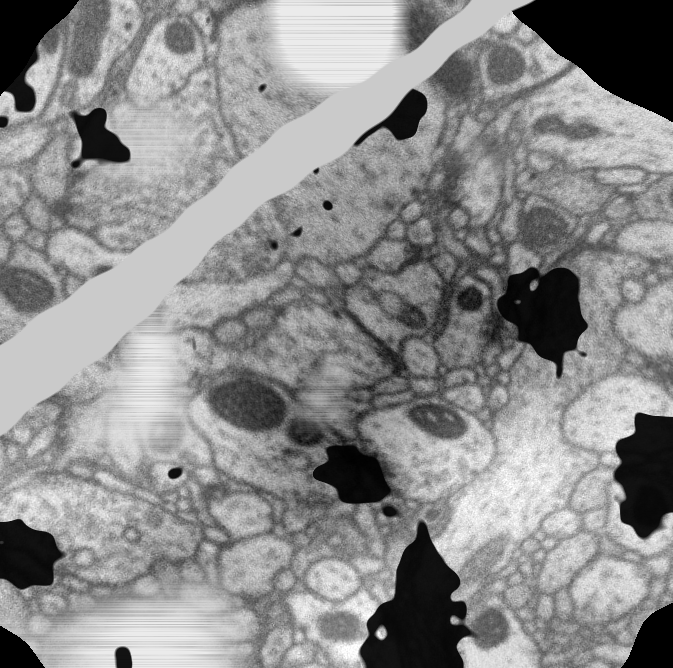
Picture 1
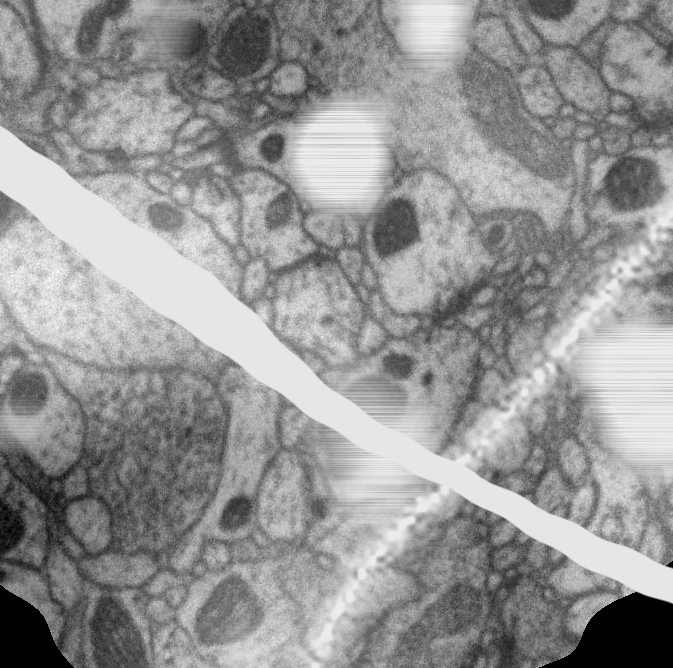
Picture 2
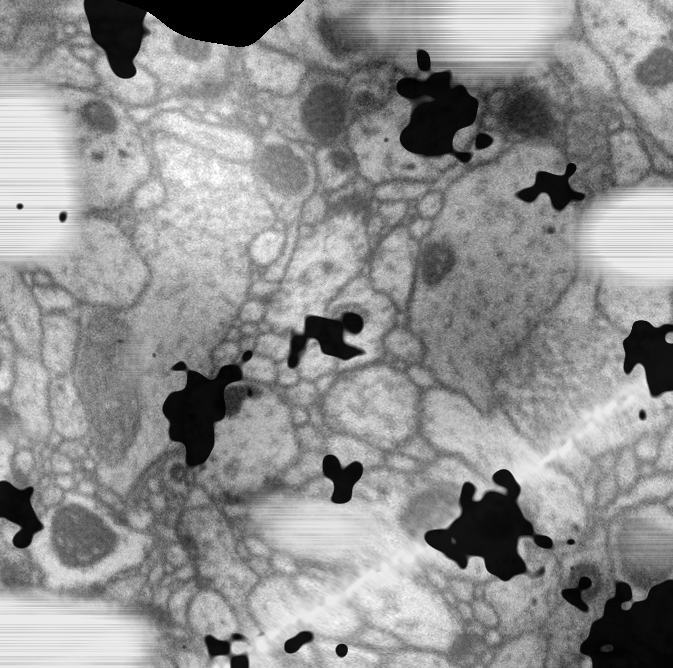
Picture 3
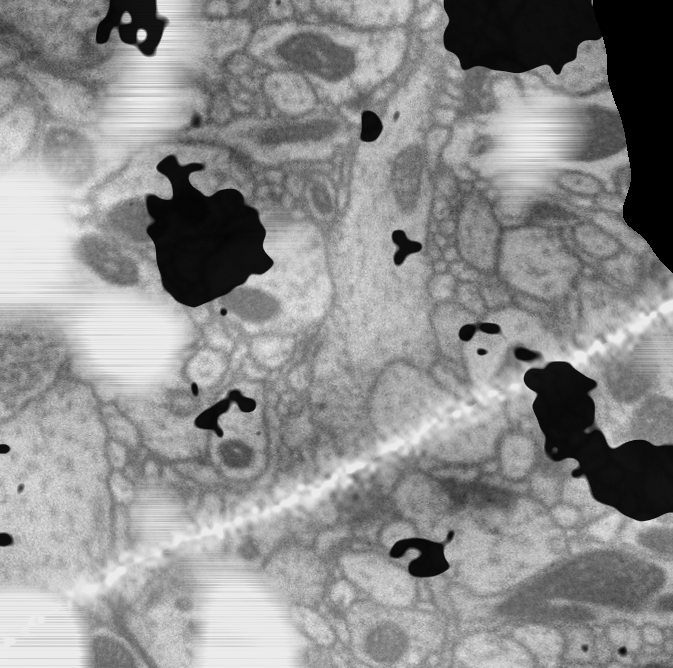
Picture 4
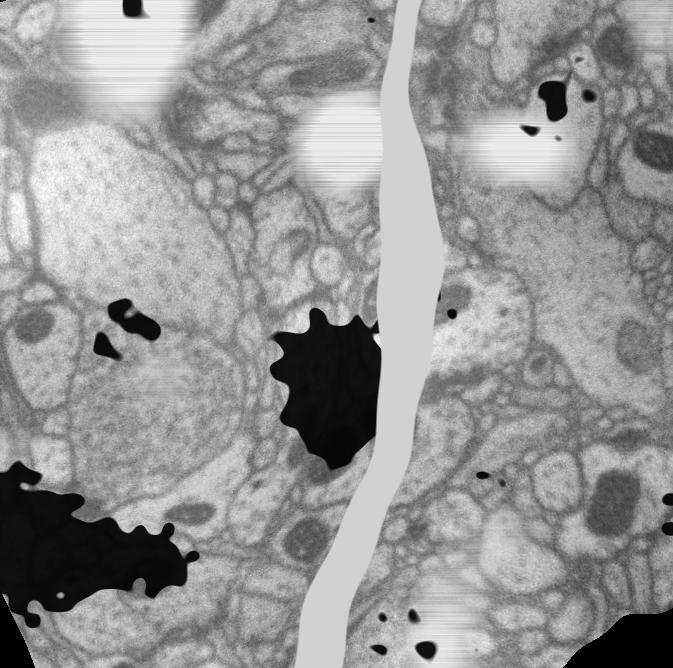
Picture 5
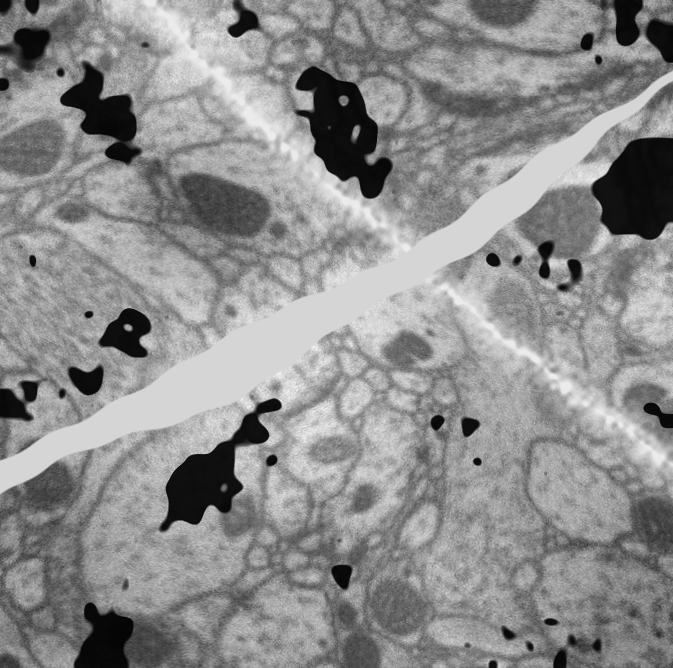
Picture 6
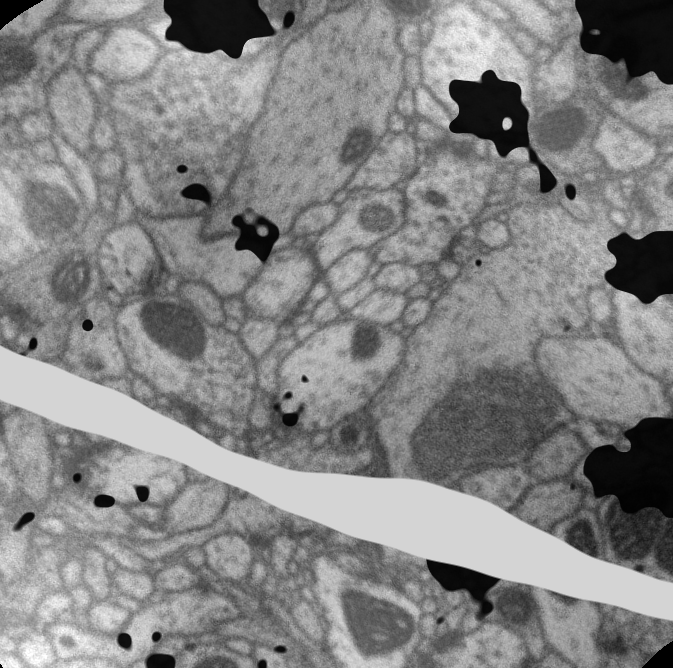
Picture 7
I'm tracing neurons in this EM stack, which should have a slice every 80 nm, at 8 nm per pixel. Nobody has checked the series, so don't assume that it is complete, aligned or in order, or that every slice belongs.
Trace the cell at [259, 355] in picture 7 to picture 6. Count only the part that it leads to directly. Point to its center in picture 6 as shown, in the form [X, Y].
[290, 271]

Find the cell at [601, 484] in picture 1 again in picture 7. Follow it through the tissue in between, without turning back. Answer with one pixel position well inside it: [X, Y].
[553, 460]

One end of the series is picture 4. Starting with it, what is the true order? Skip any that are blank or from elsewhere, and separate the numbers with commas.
4, 5, 1, 2, 6, 3, 7

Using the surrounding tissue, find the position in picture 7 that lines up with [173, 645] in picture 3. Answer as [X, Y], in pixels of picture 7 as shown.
[232, 605]

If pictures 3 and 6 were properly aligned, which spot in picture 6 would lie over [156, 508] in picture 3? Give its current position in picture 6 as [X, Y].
[424, 220]

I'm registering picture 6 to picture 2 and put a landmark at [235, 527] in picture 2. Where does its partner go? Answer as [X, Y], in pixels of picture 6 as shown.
[59, 200]

